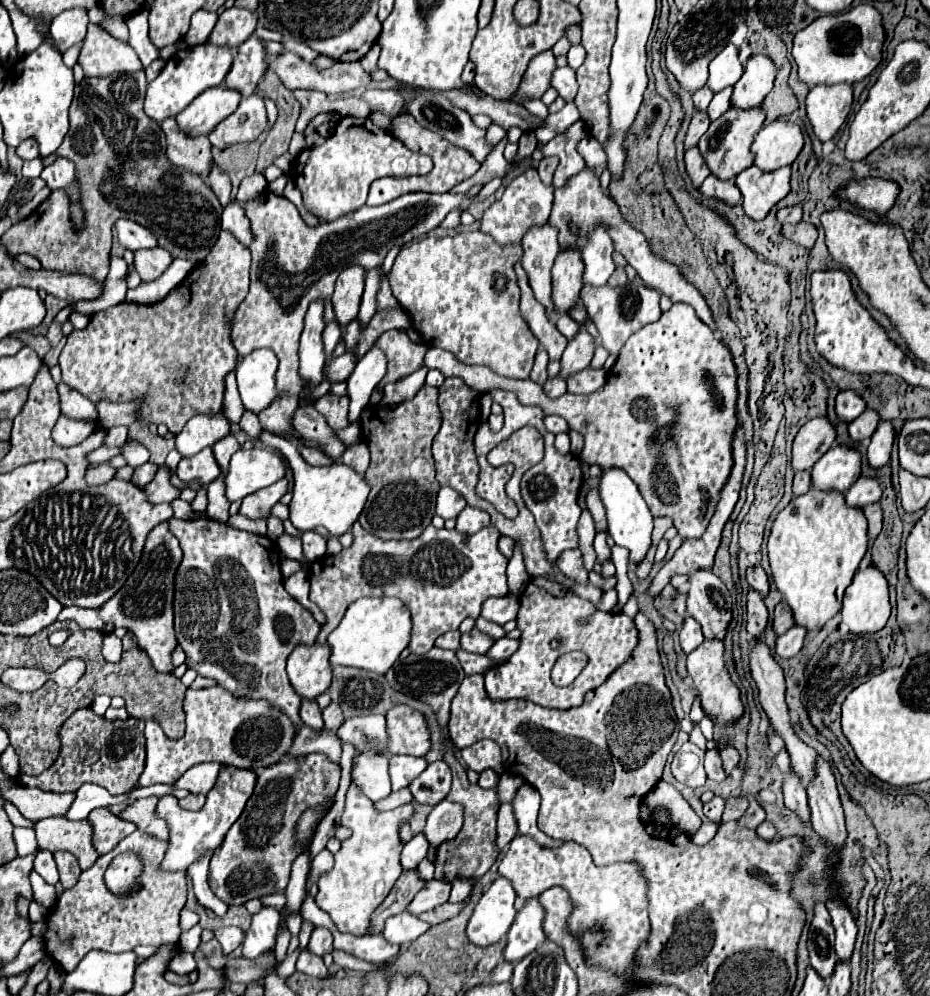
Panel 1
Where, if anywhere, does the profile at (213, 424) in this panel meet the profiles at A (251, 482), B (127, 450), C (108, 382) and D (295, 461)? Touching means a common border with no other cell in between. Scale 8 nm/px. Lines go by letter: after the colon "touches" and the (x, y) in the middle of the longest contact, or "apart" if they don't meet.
A: apart
B: apart
C: touches (197, 415)
D: apart

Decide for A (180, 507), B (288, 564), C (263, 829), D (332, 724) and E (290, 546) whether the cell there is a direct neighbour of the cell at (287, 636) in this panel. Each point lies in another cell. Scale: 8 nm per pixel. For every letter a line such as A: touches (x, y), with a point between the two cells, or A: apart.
A: touches (184, 518)
B: touches (280, 569)
C: touches (313, 753)
D: touches (329, 730)
E: touches (277, 546)

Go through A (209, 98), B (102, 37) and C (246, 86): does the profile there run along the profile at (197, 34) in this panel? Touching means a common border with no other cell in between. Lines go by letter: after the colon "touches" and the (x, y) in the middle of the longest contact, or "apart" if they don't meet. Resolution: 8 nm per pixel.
A: apart
B: apart
C: apart

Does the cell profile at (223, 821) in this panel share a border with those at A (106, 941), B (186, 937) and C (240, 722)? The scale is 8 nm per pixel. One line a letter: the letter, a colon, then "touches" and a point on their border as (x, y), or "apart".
A: touches (162, 858)
B: apart
C: touches (238, 767)

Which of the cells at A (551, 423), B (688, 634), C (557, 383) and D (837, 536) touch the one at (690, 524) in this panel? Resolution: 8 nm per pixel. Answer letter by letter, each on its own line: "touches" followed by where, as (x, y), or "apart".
A: touches (562, 417)
B: apart
C: touches (550, 396)
D: apart

